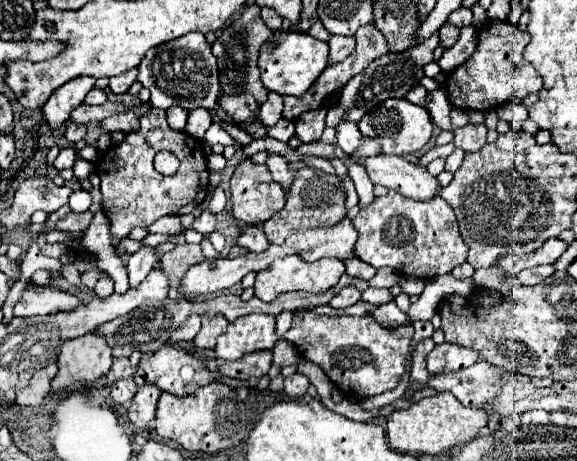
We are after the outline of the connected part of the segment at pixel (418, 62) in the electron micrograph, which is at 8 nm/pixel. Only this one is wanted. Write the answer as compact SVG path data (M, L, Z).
M434 33L430 39L414 45L412 49L406 49L402 53L386 53L386 57L374 59L368 69L352 77L352 81L342 89L338 107L330 109L326 115L326 125L334 127L340 121L354 121L358 123L366 111L370 111L374 105L378 105L384 99L402 99L408 91L412 91L416 85L420 85L424 77L424 65L434 61L434 49L440 45L438 33Z

